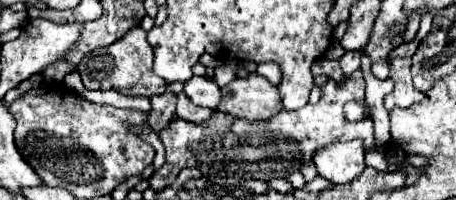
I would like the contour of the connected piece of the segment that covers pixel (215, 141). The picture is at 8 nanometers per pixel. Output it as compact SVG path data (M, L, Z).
M357 69L353 75L335 81L327 79L321 89L321 99L317 105L305 105L297 111L279 111L265 121L247 121L233 117L231 113L213 113L213 119L193 125L189 121L173 119L167 129L161 131L161 141L167 151L167 161L157 169L155 177L173 179L185 167L197 167L205 175L215 177L245 177L245 179L287 179L291 173L299 171L301 165L309 163L319 147L345 141L361 139L365 151L375 151L375 133L371 117L361 121L349 121L343 113L345 103L363 101L363 71Z

